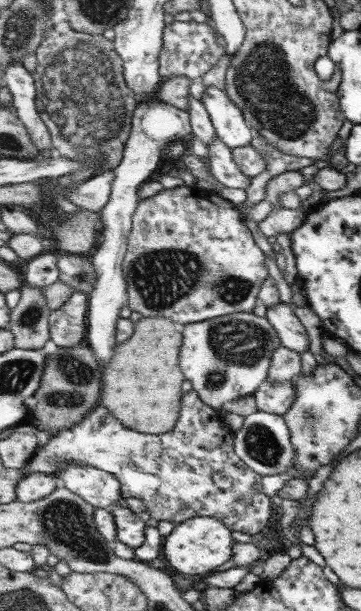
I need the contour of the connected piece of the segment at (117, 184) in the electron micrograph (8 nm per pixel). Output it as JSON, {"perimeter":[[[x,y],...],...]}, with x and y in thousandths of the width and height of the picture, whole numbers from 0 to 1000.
{"perimeter":[[[438,160],[393,164],[368,190],[366,219],[349,232],[341,264],[332,272],[310,275],[319,282],[316,306],[305,329],[283,344],[294,380],[274,406],[252,416],[255,432],[266,437],[266,448],[274,453],[263,473],[247,483],[238,550],[244,566],[266,578],[285,606],[307,591],[327,566],[332,507],[352,498],[357,486],[341,432],[355,411],[355,390],[366,381],[368,354],[391,331],[382,311],[391,301],[421,295],[427,282],[438,280],[454,265],[457,242],[474,232],[499,229],[521,219],[535,219],[524,182],[443,165]]]}

